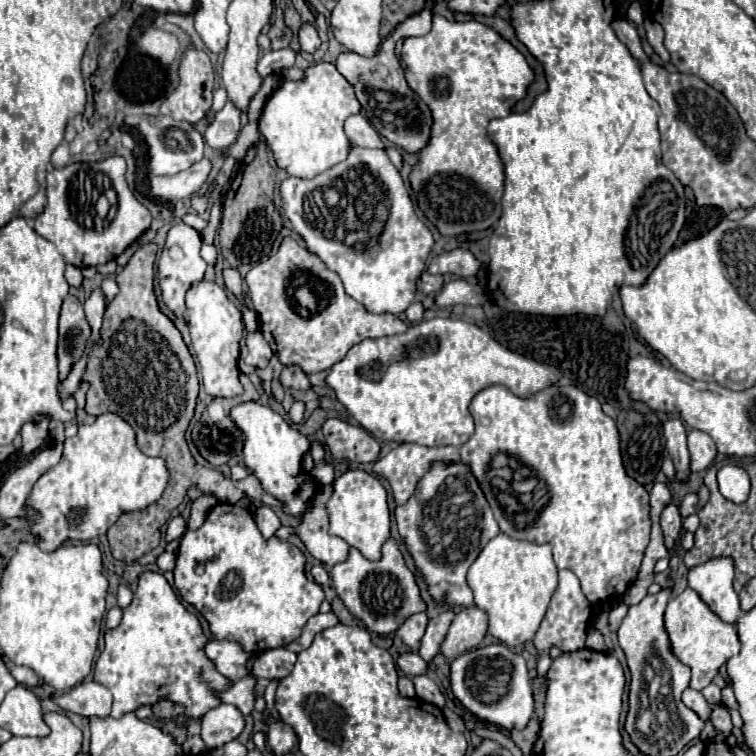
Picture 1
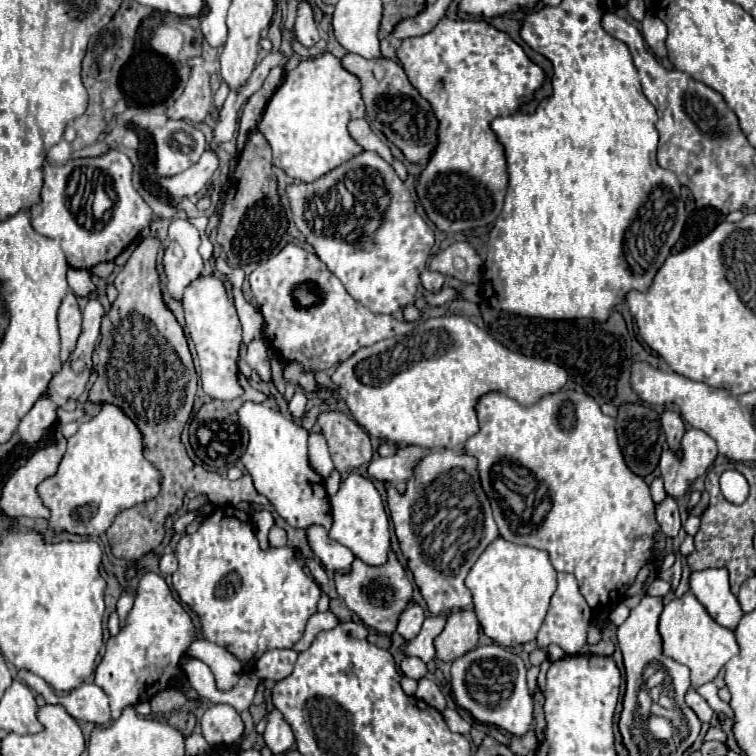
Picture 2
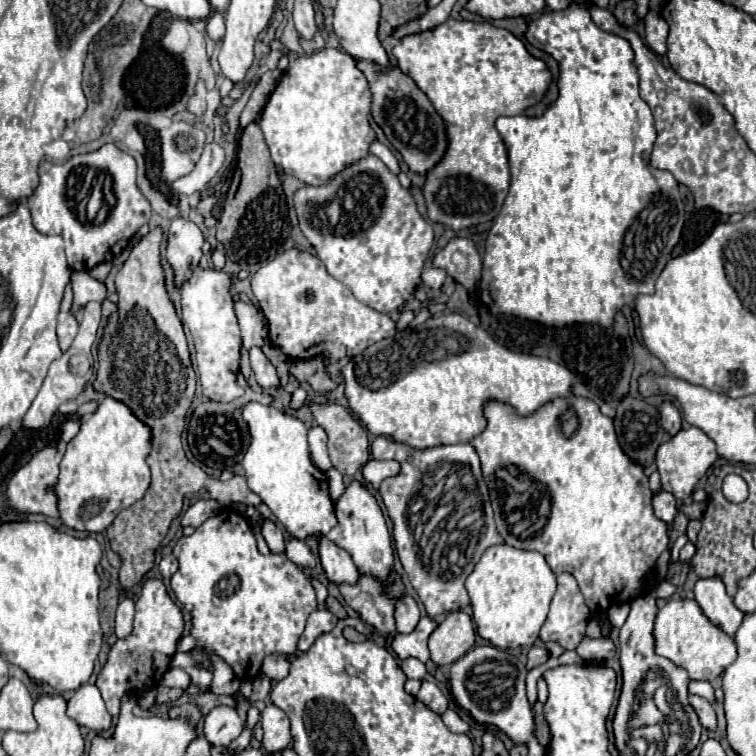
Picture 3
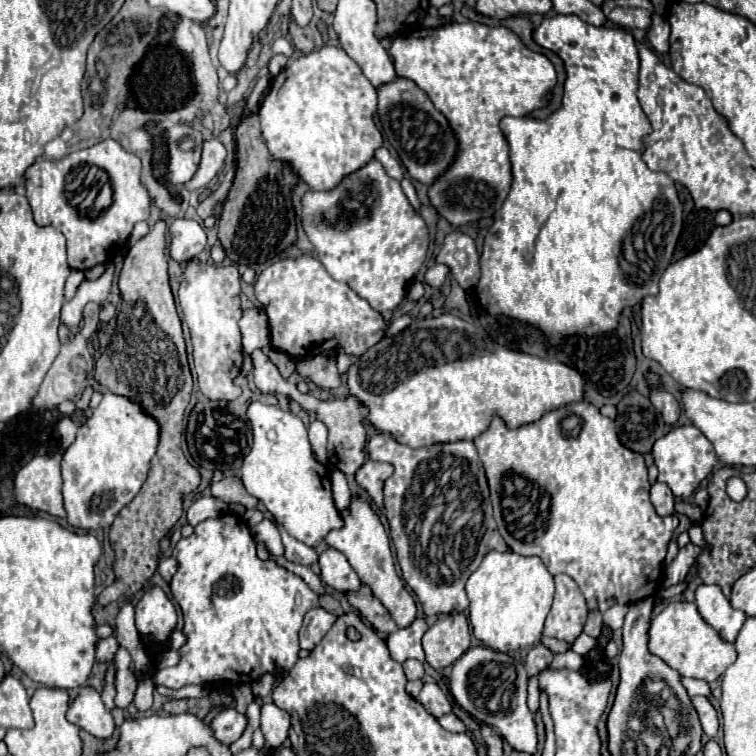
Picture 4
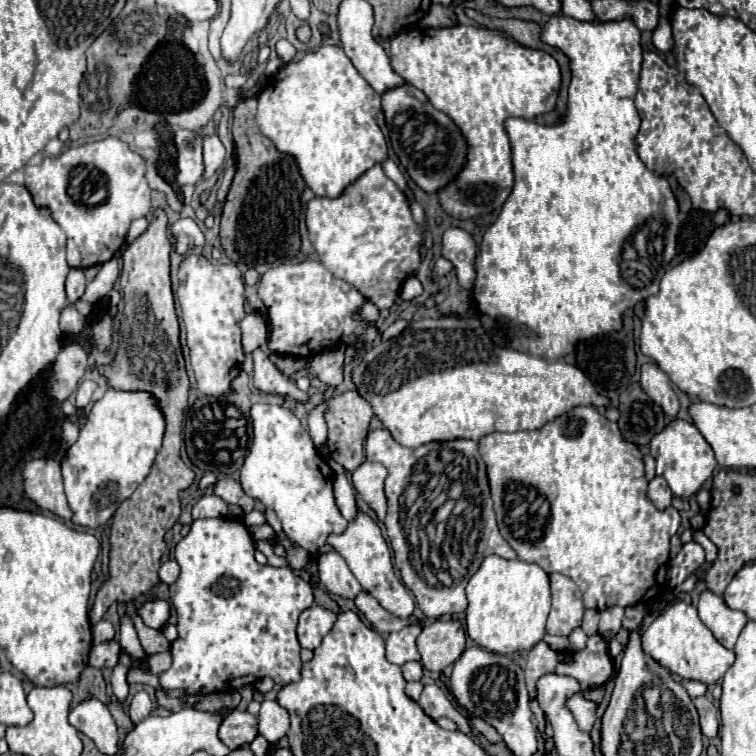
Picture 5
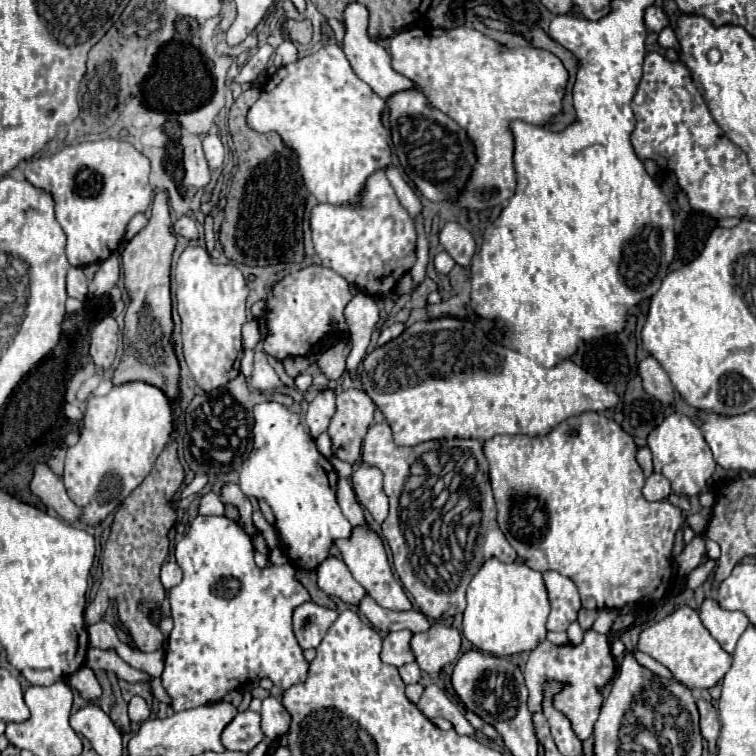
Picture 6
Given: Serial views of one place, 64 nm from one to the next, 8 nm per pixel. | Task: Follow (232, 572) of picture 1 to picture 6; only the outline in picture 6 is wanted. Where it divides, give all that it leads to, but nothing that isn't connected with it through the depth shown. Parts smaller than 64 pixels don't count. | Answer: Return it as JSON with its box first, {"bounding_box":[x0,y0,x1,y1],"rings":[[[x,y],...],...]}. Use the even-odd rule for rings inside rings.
{"bounding_box":[162,514,310,712],"rings":[[[202,514],[192,520],[188,532],[176,544],[176,562],[184,572],[184,580],[168,594],[174,630],[170,632],[162,672],[162,686],[172,700],[170,706],[174,712],[218,702],[252,678],[270,678],[274,686],[282,690],[302,684],[308,678],[310,664],[304,660],[302,648],[294,638],[292,610],[296,604],[308,602],[310,594],[294,578],[296,570],[292,564],[282,564],[282,568],[258,568],[254,564],[254,546],[250,536],[234,520]]]}

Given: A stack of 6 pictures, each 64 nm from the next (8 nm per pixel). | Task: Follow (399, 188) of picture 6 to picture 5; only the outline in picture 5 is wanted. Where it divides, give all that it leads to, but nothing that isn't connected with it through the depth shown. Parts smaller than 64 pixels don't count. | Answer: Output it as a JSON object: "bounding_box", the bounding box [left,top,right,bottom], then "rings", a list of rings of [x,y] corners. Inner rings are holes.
{"bounding_box":[382,160,406,192],"rings":[[[386,160],[384,164],[382,164],[382,168],[384,168],[384,172],[386,172],[386,176],[402,190],[402,192],[406,192],[406,178],[402,176],[402,172],[400,172],[400,168],[392,162],[392,160]]]}

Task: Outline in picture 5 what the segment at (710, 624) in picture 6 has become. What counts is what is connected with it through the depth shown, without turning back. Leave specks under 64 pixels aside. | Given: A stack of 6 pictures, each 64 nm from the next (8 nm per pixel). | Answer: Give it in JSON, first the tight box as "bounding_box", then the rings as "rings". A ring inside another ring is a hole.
{"bounding_box":[698,590,748,648],"rings":[[[706,590],[700,594],[698,602],[698,616],[700,620],[712,630],[714,638],[724,646],[724,648],[734,648],[742,628],[746,626],[748,618],[744,612],[730,610],[720,596],[714,592]]]}

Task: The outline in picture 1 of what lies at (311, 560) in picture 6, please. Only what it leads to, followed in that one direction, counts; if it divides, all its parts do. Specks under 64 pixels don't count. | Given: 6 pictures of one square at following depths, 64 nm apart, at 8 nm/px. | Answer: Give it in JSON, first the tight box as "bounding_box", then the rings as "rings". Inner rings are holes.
{"bounding_box":[230,402,320,518],"rings":[[[258,402],[238,404],[230,412],[236,426],[246,434],[244,464],[260,480],[264,492],[272,494],[282,504],[282,512],[294,518],[302,518],[312,510],[312,500],[320,492],[320,484],[304,470],[302,458],[310,448],[308,438],[294,426],[290,426],[278,412]]]}

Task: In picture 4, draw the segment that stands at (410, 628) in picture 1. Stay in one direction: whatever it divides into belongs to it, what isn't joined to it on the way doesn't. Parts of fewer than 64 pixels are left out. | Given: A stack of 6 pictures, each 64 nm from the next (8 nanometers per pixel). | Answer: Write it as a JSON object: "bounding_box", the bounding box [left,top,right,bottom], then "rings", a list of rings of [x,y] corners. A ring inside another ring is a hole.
{"bounding_box":[326,496,416,628],"rings":[[[354,496],[352,504],[350,504],[350,514],[344,516],[344,528],[332,530],[326,536],[326,544],[340,550],[348,558],[348,562],[354,568],[354,572],[358,574],[360,582],[372,590],[372,594],[384,604],[384,608],[388,608],[388,612],[392,614],[392,618],[396,620],[396,624],[400,628],[406,628],[416,618],[414,598],[408,594],[400,576],[396,574],[388,536],[384,532],[382,522],[376,516],[376,512],[370,508],[370,504],[366,504]]]}

